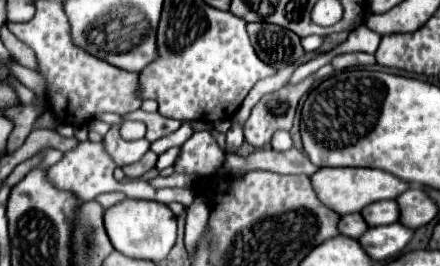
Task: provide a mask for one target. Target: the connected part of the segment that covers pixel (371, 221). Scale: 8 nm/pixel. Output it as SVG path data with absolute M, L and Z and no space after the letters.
M376 201L368 207L364 207L362 211L364 221L370 227L378 227L378 225L392 225L398 221L400 217L400 209L394 201Z

